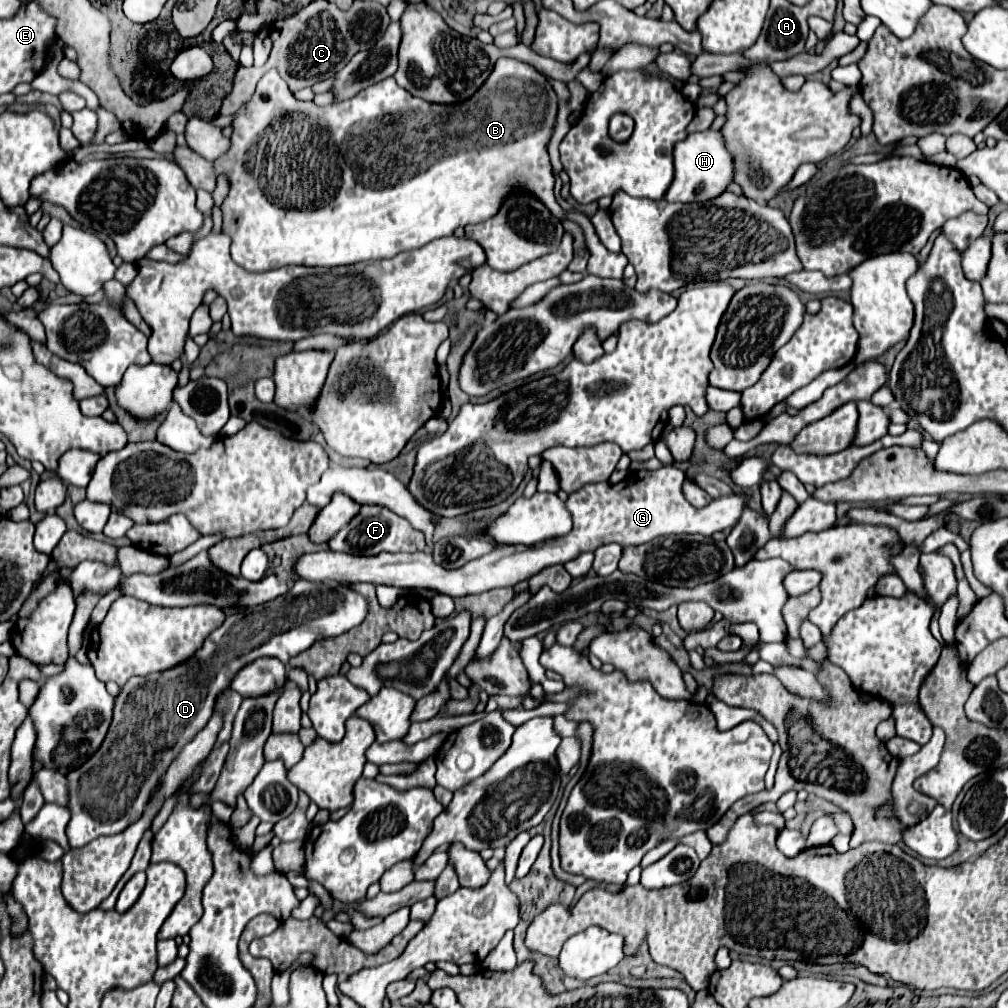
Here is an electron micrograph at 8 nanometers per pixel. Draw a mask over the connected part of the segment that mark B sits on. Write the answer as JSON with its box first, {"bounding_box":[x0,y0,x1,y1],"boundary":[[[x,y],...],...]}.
{"bounding_box":[214,57,628,279],"boundary":[[[512,57],[498,59],[492,75],[480,87],[480,93],[474,99],[464,101],[458,107],[456,105],[444,107],[444,105],[424,103],[422,99],[412,97],[406,89],[402,89],[396,83],[394,77],[384,79],[382,83],[376,83],[374,87],[368,87],[366,91],[362,91],[360,95],[356,95],[354,99],[348,99],[344,103],[336,103],[336,105],[330,105],[330,107],[316,107],[314,103],[296,101],[284,79],[280,75],[274,75],[274,69],[270,69],[260,79],[252,101],[246,103],[234,119],[234,135],[232,135],[230,151],[214,161],[216,173],[220,175],[220,173],[228,171],[228,177],[230,177],[230,193],[222,203],[222,213],[224,213],[222,231],[232,237],[232,259],[240,267],[244,267],[246,271],[254,271],[254,273],[280,269],[284,265],[338,267],[338,265],[354,265],[354,263],[360,263],[360,261],[392,259],[398,253],[420,249],[422,245],[430,243],[432,239],[450,237],[450,235],[454,235],[456,227],[466,227],[470,223],[482,223],[482,221],[490,219],[492,215],[496,215],[496,211],[500,209],[500,203],[504,201],[504,197],[510,193],[512,187],[524,187],[530,193],[534,193],[540,201],[544,201],[544,205],[550,207],[550,211],[558,219],[562,219],[562,217],[572,219],[572,221],[576,221],[584,227],[586,243],[588,243],[588,249],[590,249],[590,255],[592,255],[590,261],[588,261],[588,273],[598,275],[598,277],[622,279],[624,267],[628,265],[626,255],[624,253],[610,253],[600,243],[600,239],[598,239],[598,235],[596,235],[596,231],[594,231],[594,227],[592,227],[592,223],[586,215],[580,215],[580,213],[570,215],[556,203],[554,183],[552,183],[552,165],[550,165],[548,151],[546,151],[546,143],[552,135],[552,127],[554,127],[554,121],[556,121],[556,111],[558,111],[558,97],[552,91],[552,87],[548,85],[548,81],[532,65],[522,63],[518,59],[512,59]]]}

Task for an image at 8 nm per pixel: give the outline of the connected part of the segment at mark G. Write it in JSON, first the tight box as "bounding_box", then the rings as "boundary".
{"bounding_box":[294,467,750,597],"boundary":[[[662,467],[658,471],[630,473],[618,485],[592,483],[572,493],[566,501],[572,513],[574,527],[568,535],[548,539],[538,545],[502,545],[482,559],[470,561],[460,569],[444,569],[434,563],[430,553],[380,553],[374,557],[358,557],[336,551],[308,553],[298,559],[294,573],[306,581],[336,581],[336,583],[372,583],[394,585],[400,589],[434,589],[450,597],[464,597],[472,593],[484,593],[494,587],[512,587],[524,579],[530,579],[538,571],[550,565],[568,563],[584,551],[594,551],[606,543],[618,543],[622,547],[642,545],[662,535],[674,533],[702,533],[712,535],[716,531],[732,529],[742,517],[742,511],[750,507],[750,493],[730,493],[714,499],[704,509],[694,509],[682,495],[684,473],[676,467]]]}

